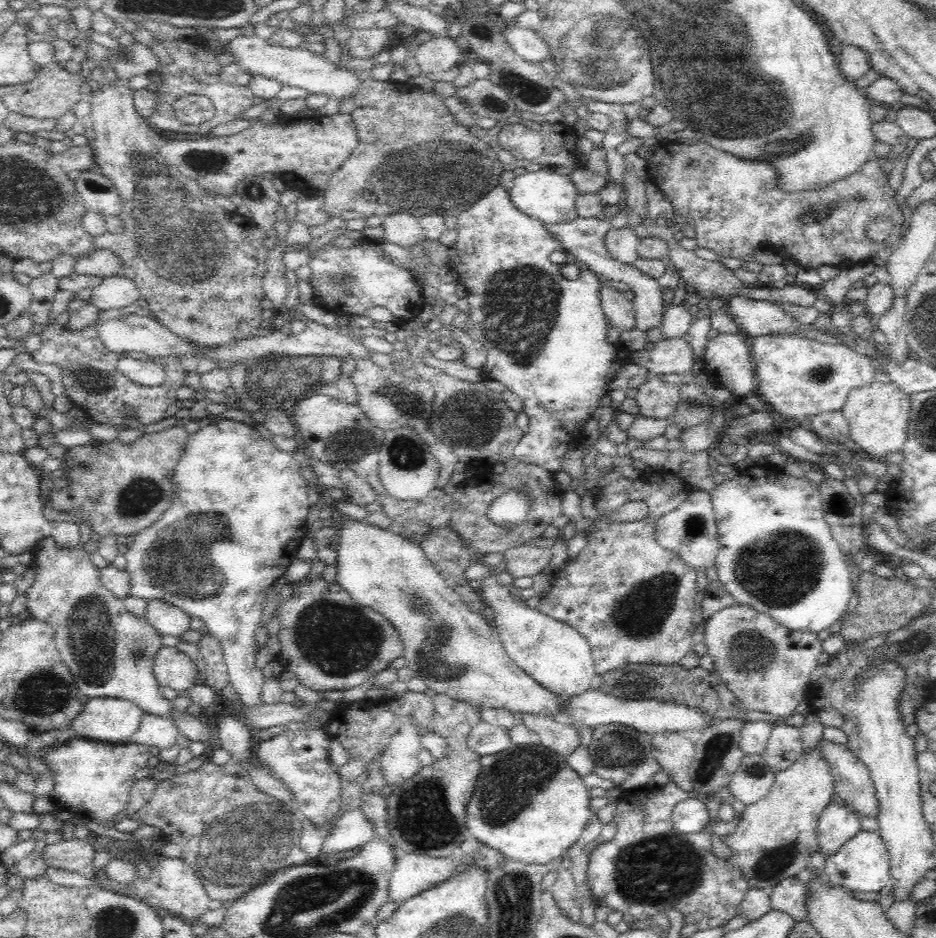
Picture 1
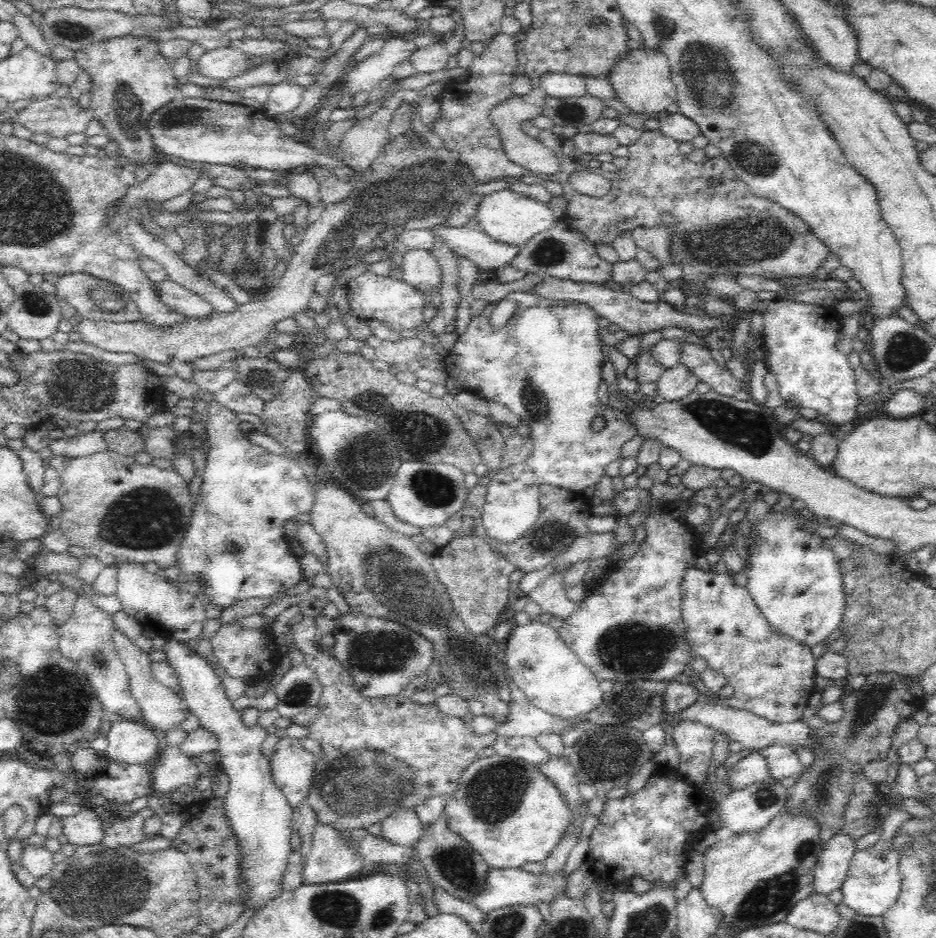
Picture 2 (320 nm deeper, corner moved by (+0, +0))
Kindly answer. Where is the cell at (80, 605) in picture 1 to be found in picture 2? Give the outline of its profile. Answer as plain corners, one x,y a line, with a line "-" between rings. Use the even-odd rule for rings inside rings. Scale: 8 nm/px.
77,598
74,613
58,629
58,645
63,658
77,665
94,688
98,701
106,713
116,713
124,719
140,721
141,711
133,698
129,677
114,647
112,638
113,616
101,612
88,599

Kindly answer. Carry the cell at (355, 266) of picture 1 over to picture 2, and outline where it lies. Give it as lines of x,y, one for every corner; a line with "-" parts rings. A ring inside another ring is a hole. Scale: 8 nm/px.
366,271
359,278
350,280
345,288
349,314
356,318
376,319
398,334
402,330
414,330
422,323
422,310
427,303
427,298
405,281
375,276

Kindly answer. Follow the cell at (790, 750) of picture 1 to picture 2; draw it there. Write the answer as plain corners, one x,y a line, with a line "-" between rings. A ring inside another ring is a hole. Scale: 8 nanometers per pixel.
772,745
760,749
759,752
766,760
769,776
777,781
800,776
805,770
792,746

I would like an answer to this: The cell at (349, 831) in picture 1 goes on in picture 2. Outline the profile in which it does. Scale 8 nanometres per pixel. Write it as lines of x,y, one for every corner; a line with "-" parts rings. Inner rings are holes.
317,823
310,846
305,853
302,885
341,883
362,874
363,858
352,853
331,826

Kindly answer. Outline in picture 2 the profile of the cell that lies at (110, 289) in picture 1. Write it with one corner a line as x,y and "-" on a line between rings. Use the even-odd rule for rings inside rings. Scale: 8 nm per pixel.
71,273
59,278
55,284
55,297
77,310
81,318
107,320
110,322
134,322
140,318
140,311
132,296
124,288
108,280
103,280
87,273

